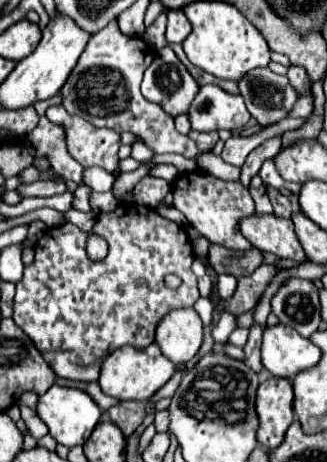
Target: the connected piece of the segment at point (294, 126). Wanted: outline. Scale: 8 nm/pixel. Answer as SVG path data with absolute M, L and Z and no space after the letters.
M285 118L283 122L277 122L277 124L273 124L273 126L267 126L267 128L259 130L259 132L253 134L253 136L247 136L247 138L243 138L243 136L237 138L237 136L233 136L233 138L229 138L229 140L225 142L223 152L221 152L221 158L223 158L227 164L243 166L247 154L249 154L251 150L255 150L259 144L263 144L263 142L269 140L269 138L281 136L281 134L285 134L285 132L289 132L289 130L299 130L305 122L307 122L305 118Z

